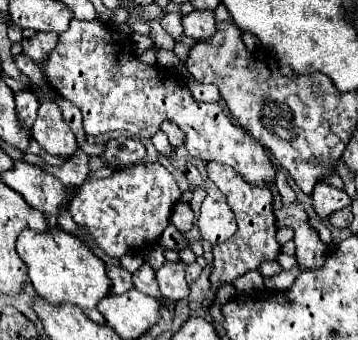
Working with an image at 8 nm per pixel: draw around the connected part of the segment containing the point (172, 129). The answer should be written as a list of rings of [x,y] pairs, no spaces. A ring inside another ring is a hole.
[[[163,122],[163,124],[161,124],[161,130],[167,134],[167,138],[169,138],[169,142],[171,142],[173,148],[183,146],[183,142],[185,142],[185,134],[177,128],[177,124],[173,124],[173,122]]]

